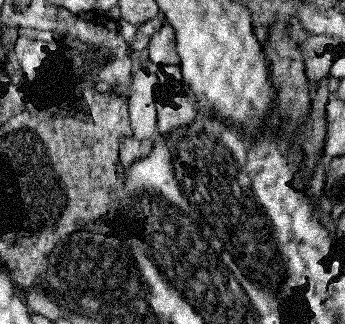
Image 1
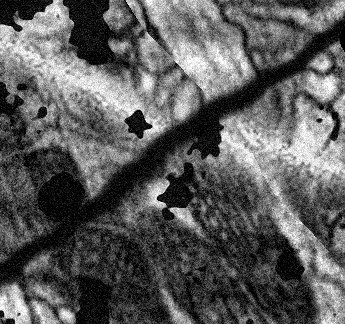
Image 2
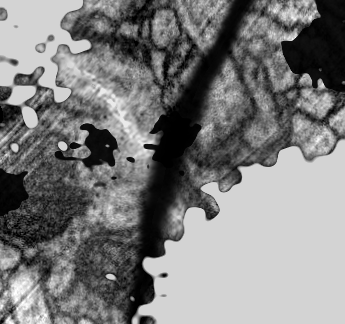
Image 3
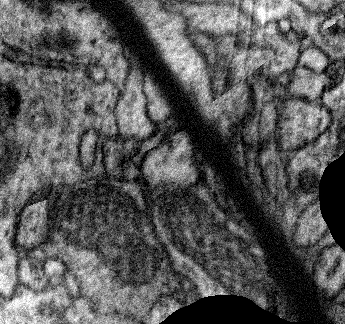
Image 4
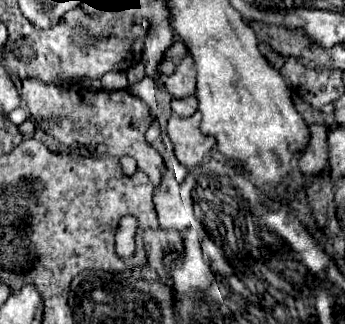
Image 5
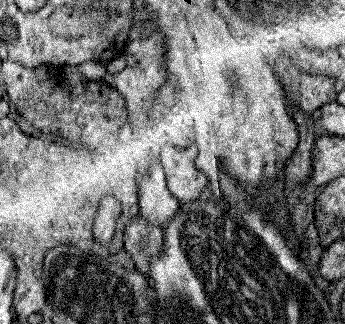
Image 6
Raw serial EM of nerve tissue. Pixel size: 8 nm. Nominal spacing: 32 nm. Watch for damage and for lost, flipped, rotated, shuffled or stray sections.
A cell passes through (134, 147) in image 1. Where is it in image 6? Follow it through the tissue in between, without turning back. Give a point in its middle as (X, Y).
(143, 242)

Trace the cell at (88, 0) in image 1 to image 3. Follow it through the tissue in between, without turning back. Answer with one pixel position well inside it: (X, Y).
(100, 26)

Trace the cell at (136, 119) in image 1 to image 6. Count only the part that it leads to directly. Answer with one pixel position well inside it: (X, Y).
(159, 206)

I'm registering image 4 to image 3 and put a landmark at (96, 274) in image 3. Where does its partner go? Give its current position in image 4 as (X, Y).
(67, 216)

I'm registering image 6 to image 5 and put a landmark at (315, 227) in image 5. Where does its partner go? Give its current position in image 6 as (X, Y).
(293, 230)

